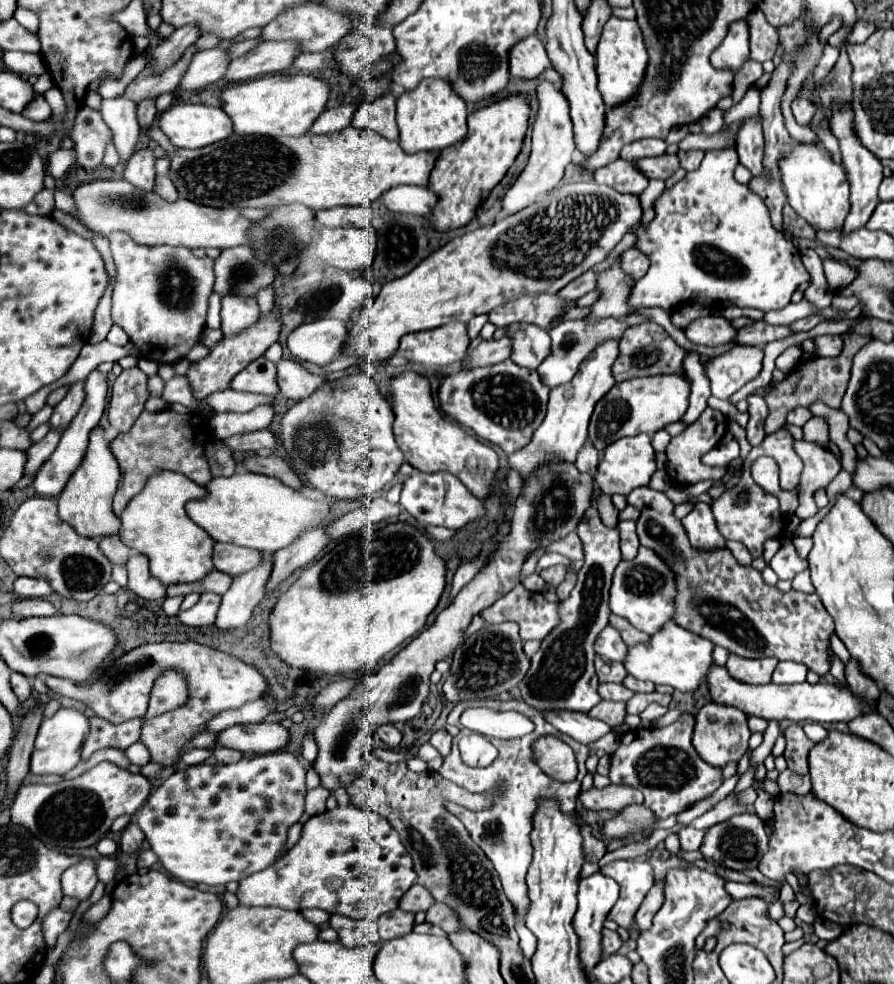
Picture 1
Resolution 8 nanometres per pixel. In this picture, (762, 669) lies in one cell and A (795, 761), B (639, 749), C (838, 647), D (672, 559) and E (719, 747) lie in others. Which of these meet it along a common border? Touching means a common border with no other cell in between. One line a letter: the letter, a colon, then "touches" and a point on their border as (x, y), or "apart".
A: apart
B: apart
C: apart
D: touches (754, 658)
E: apart

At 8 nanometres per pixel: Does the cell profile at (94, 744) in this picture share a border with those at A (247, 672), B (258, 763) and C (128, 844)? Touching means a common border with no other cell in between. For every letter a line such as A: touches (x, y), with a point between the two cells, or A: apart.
A: touches (122, 722)
B: apart
C: apart

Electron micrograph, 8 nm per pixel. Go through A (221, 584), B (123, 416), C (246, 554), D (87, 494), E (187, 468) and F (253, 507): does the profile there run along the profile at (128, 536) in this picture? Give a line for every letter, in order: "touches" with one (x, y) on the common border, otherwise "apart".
A: touches (193, 581)
B: apart
C: touches (212, 556)
D: touches (120, 524)
E: touches (158, 472)
F: touches (193, 520)

